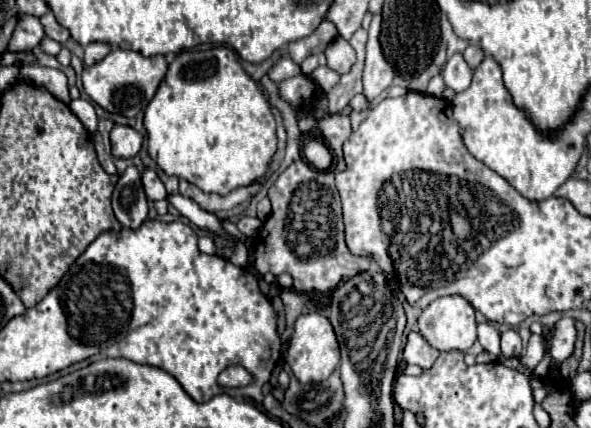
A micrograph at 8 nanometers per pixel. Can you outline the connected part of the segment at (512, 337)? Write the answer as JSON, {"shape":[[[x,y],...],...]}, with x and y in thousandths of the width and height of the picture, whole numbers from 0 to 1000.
{"shape":[[[854,771],[848,780],[848,822],[854,832],[878,832],[882,827],[882,785],[875,780],[875,771]]]}

